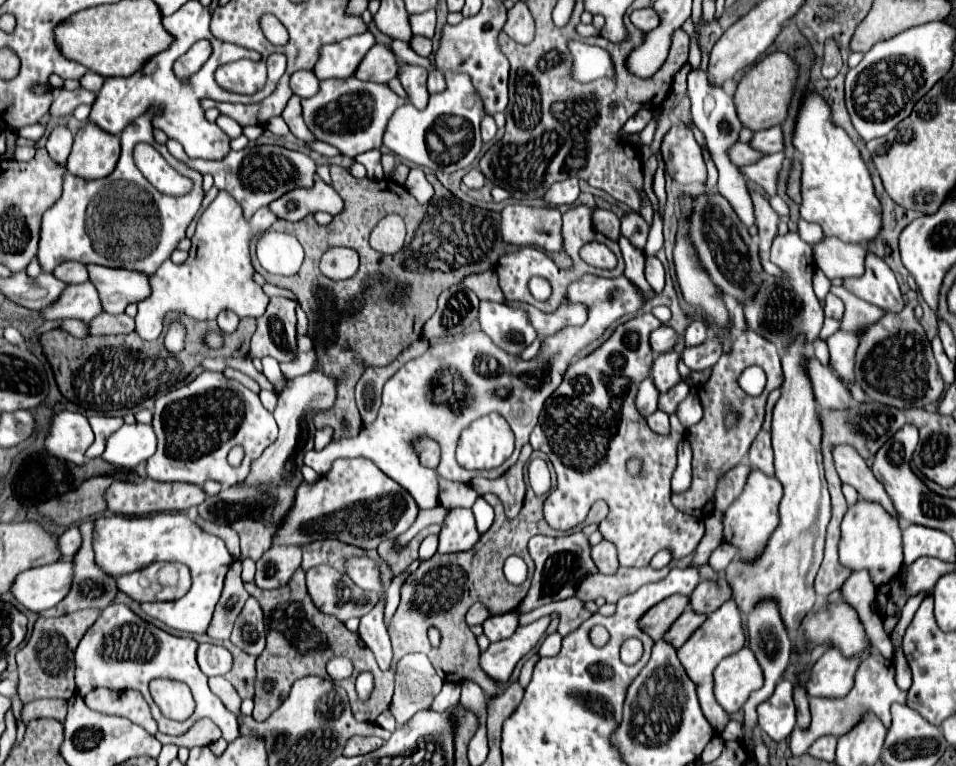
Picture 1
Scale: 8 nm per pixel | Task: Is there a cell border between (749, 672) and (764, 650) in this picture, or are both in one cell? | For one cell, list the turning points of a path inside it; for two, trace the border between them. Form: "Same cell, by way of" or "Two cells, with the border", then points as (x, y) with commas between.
Two cells, with the border (743, 708), (744, 703), (749, 699), (750, 693), (762, 688), (764, 684), (762, 668), (759, 666), (754, 652), (747, 646)

